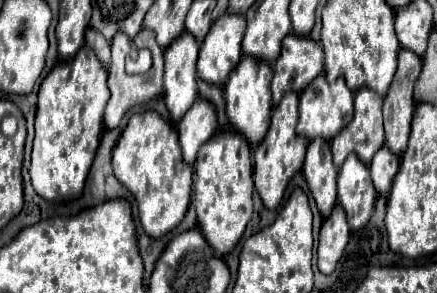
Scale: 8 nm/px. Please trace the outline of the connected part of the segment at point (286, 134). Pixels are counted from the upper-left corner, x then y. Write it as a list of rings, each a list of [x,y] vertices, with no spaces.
[[[289,92],[287,96],[283,96],[279,108],[273,110],[273,118],[271,118],[271,126],[269,126],[267,136],[263,138],[263,142],[257,146],[257,150],[253,154],[255,190],[259,192],[263,204],[269,210],[275,210],[279,206],[289,180],[293,178],[295,172],[301,170],[303,156],[305,156],[305,150],[307,150],[307,144],[309,144],[307,140],[303,140],[303,136],[295,136],[297,106],[299,106],[299,94],[297,92]]]

